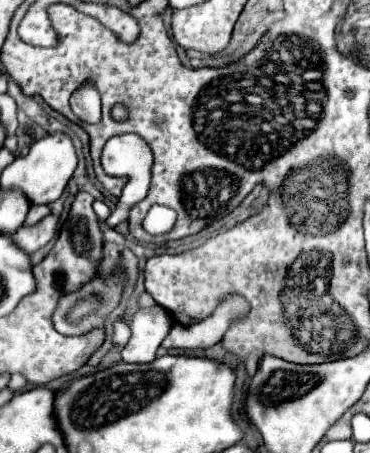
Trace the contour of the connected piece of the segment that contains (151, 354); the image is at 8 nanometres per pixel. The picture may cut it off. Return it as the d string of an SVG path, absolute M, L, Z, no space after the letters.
M161 306L139 308L131 322L131 338L121 350L125 362L145 364L155 360L155 352L161 340L171 330L171 318Z

